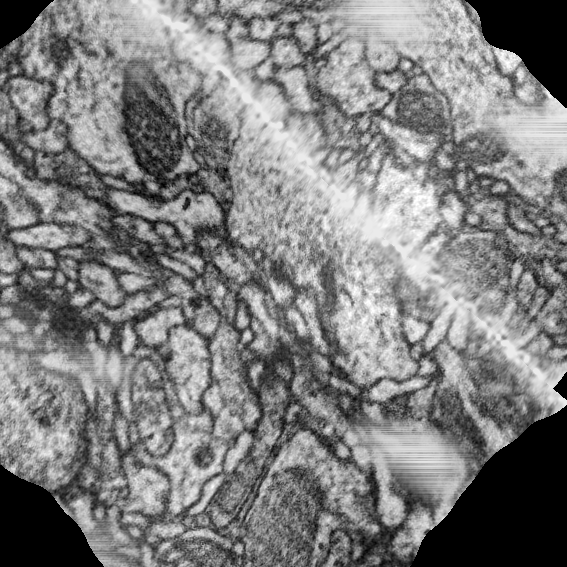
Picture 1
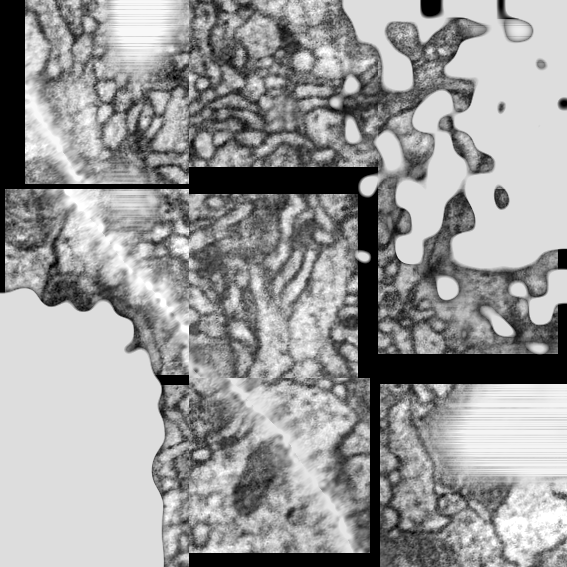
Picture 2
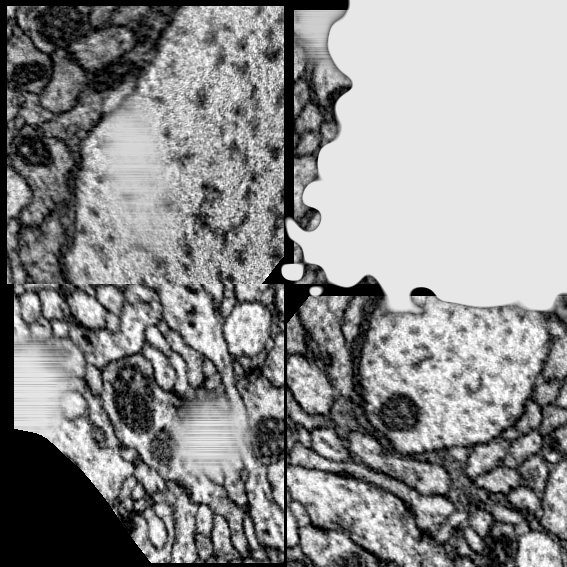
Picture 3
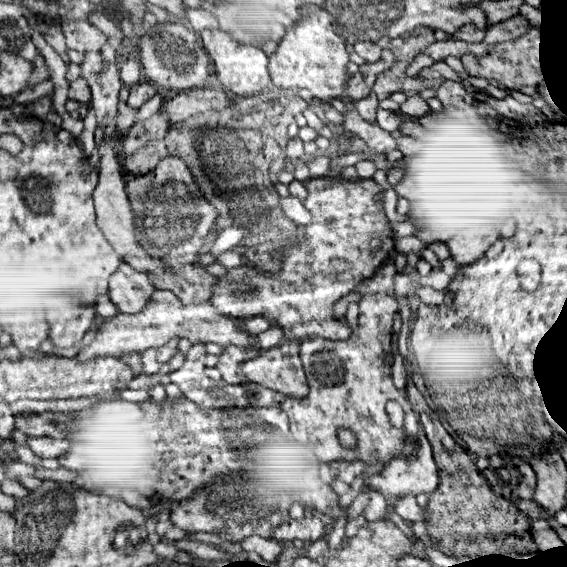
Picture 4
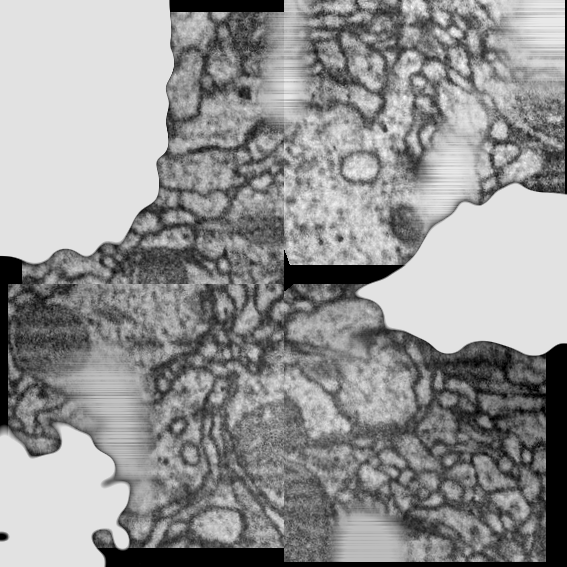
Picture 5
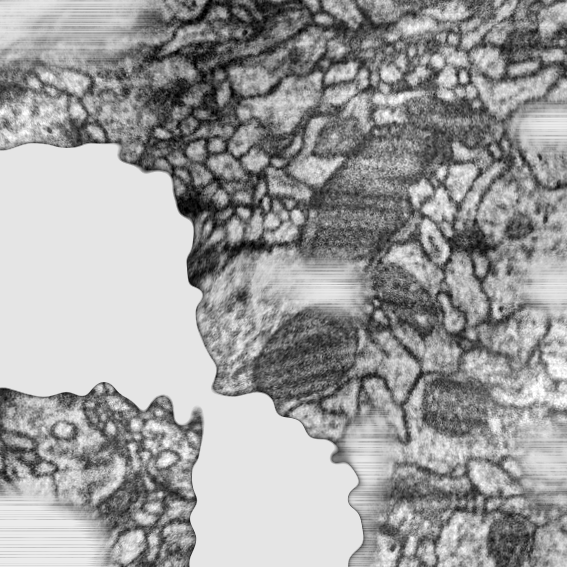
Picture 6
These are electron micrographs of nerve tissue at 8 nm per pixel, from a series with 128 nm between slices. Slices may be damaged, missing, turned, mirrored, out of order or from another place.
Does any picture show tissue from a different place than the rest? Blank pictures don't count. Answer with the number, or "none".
3

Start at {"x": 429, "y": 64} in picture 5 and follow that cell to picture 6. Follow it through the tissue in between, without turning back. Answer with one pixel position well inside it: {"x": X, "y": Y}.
{"x": 499, "y": 36}

